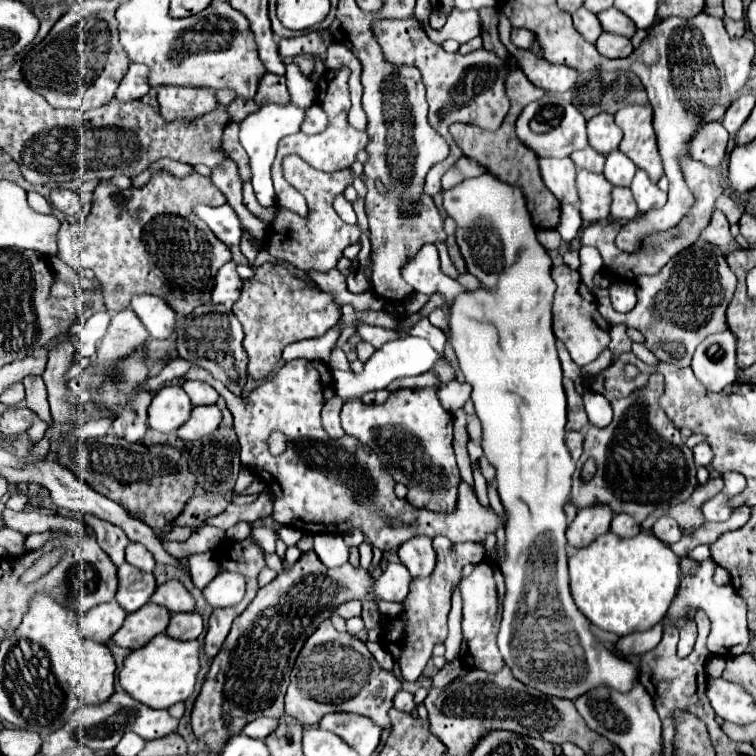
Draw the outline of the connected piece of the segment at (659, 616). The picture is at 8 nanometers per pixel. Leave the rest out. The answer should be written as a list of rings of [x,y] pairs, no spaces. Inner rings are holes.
[[[614,532],[598,536],[596,542],[576,550],[570,556],[570,590],[578,610],[598,628],[626,636],[648,630],[664,620],[680,584],[680,562],[656,536],[640,532],[632,538],[620,538]]]

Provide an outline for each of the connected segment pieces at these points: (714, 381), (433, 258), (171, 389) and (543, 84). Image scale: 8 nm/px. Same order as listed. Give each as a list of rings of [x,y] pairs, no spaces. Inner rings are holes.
[[[730,330],[704,340],[692,358],[692,370],[708,392],[722,392],[738,380],[736,338]]]
[[[434,244],[424,246],[404,268],[402,268],[402,276],[408,284],[412,284],[412,288],[416,292],[422,294],[442,294],[446,300],[446,314],[450,312],[452,300],[458,294],[464,294],[466,288],[458,282],[452,280],[450,276],[446,276],[440,268],[440,258],[438,258],[438,250]]]
[[[180,384],[164,386],[156,392],[150,404],[148,424],[158,432],[176,432],[192,414],[192,402]]]
[[[500,14],[500,40],[502,44],[508,48],[508,52],[512,56],[516,56],[522,72],[528,76],[528,80],[548,92],[566,92],[576,84],[576,76],[578,72],[574,68],[568,66],[560,66],[560,64],[550,64],[544,58],[538,58],[534,52],[530,50],[520,50],[518,46],[512,44],[510,40],[510,32],[512,32],[512,24],[508,18],[504,18]]]

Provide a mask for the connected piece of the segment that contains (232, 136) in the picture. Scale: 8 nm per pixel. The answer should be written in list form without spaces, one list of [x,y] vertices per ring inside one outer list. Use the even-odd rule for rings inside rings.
[[[230,122],[228,128],[224,130],[224,148],[230,152],[232,160],[238,164],[238,172],[240,172],[242,182],[250,182],[252,180],[250,160],[238,140],[238,134],[240,134],[240,122]]]

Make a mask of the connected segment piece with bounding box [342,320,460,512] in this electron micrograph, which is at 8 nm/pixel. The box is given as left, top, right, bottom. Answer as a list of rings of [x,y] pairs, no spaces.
[[[420,320],[410,330],[412,336],[424,338],[440,354],[438,362],[432,366],[432,372],[440,380],[436,386],[398,390],[392,392],[384,404],[364,404],[362,400],[346,400],[342,408],[344,432],[356,436],[362,444],[372,446],[380,460],[388,466],[396,482],[402,482],[408,488],[408,502],[418,508],[428,508],[436,512],[450,512],[456,504],[458,494],[458,466],[452,448],[452,424],[454,418],[442,408],[438,398],[438,388],[454,380],[454,368],[444,356],[444,334],[440,328],[432,326],[428,320]]]

